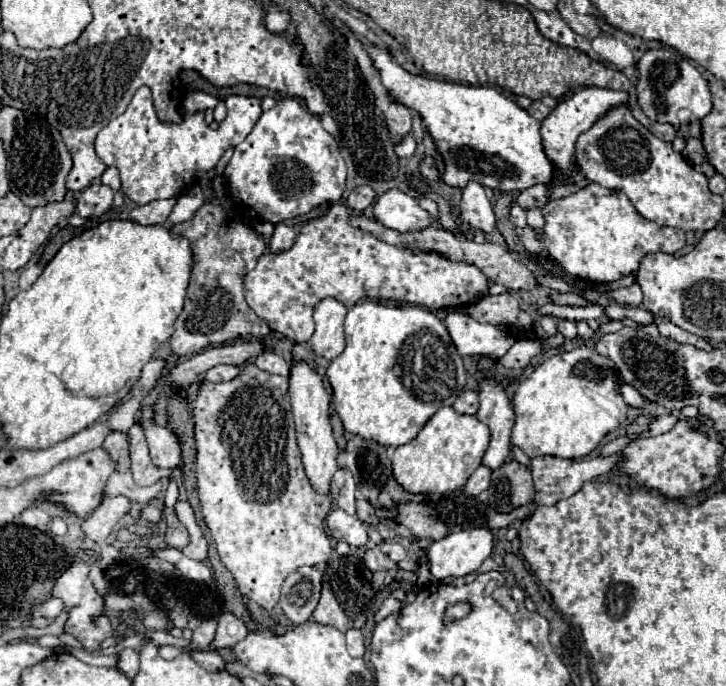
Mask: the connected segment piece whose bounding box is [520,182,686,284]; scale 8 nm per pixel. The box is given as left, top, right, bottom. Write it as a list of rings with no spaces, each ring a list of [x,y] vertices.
[[[586,184],[584,188],[580,188],[578,192],[560,198],[560,200],[552,200],[544,210],[542,210],[544,218],[546,218],[546,226],[544,226],[544,236],[540,240],[534,238],[532,230],[524,230],[524,234],[520,236],[524,248],[532,254],[538,254],[540,250],[548,250],[550,256],[570,274],[588,282],[598,282],[598,284],[608,284],[608,282],[616,282],[622,280],[628,274],[636,274],[640,260],[644,254],[648,252],[666,252],[666,254],[674,254],[680,248],[684,248],[686,244],[686,236],[682,230],[678,228],[670,228],[670,226],[658,226],[650,220],[646,220],[644,216],[638,214],[638,210],[632,206],[632,202],[628,200],[628,196],[620,190],[608,190],[600,184]]]

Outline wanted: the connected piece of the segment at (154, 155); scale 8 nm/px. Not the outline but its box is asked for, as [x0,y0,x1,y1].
[96,88,262,204]

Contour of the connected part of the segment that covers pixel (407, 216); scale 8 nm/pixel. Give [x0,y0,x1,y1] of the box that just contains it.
[374,188,432,232]

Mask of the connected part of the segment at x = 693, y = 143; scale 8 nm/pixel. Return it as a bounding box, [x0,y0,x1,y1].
[682,138,704,166]

